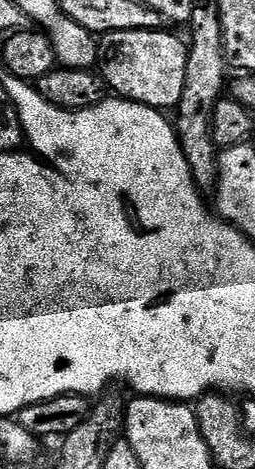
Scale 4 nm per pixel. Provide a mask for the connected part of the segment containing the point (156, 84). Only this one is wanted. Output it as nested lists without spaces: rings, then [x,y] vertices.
[[[132,30],[100,35],[99,73],[116,97],[162,112],[177,107],[183,96],[183,80],[187,80],[189,47],[167,30]]]

